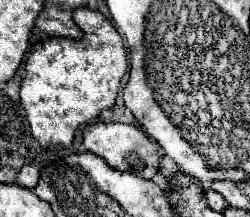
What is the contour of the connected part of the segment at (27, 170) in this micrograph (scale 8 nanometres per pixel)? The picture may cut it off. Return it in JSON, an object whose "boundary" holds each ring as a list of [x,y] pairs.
{"boundary":[[[25,165],[25,167],[19,169],[19,173],[17,173],[17,183],[19,185],[23,185],[27,189],[33,189],[37,185],[37,181],[39,181],[39,169],[37,167]]]}

